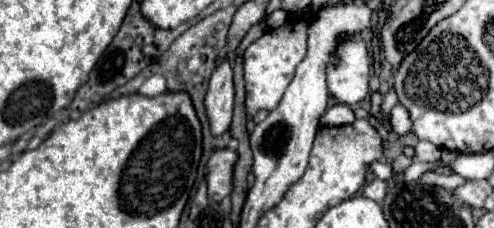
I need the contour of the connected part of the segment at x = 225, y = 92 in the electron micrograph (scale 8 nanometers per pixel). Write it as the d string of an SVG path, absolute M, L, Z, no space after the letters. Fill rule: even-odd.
M226 62L214 70L208 92L204 96L204 106L206 106L206 116L210 122L212 136L222 136L230 128L232 104L234 104L232 68Z

